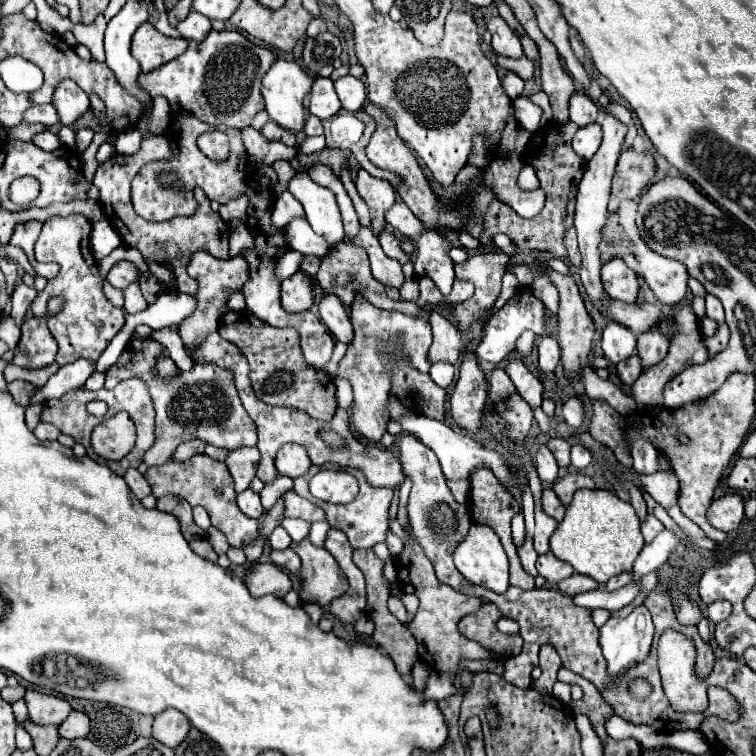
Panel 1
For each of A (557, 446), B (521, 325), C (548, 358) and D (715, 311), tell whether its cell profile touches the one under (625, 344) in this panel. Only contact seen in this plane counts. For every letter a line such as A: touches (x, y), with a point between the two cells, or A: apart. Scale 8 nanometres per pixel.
A: apart
B: apart
C: apart
D: apart

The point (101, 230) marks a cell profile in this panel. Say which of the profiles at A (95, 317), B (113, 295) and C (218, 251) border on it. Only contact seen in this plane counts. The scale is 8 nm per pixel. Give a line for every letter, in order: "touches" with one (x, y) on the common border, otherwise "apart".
A: touches (90, 244)
B: apart
C: touches (114, 228)

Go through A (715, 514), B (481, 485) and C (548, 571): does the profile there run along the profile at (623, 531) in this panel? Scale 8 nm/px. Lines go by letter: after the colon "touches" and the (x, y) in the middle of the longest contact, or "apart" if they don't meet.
A: apart
B: apart
C: touches (563, 561)

